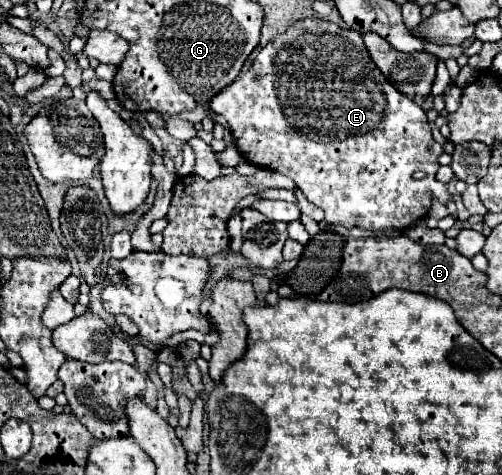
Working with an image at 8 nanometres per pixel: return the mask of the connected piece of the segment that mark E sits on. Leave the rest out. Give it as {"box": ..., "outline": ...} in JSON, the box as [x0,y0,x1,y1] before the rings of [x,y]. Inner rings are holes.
{"box":[211,17,453,231],"outline":[[[305,17],[301,21],[295,21],[287,31],[283,31],[279,37],[273,37],[253,59],[249,71],[241,77],[237,77],[229,87],[225,87],[221,93],[217,93],[211,101],[211,111],[221,113],[231,129],[231,135],[235,139],[237,151],[259,167],[269,167],[273,171],[279,171],[295,181],[295,185],[303,191],[303,195],[321,207],[325,211],[325,221],[331,225],[341,225],[345,229],[353,229],[355,225],[367,231],[405,231],[409,225],[425,219],[425,215],[431,211],[431,197],[437,197],[443,205],[453,201],[453,195],[447,191],[447,185],[437,181],[435,173],[439,169],[439,155],[443,153],[443,145],[439,145],[431,137],[431,127],[427,121],[425,111],[415,105],[409,97],[399,93],[379,71],[379,67],[373,63],[365,43],[363,35],[355,29],[343,29],[331,21],[319,19],[319,17]]]}

